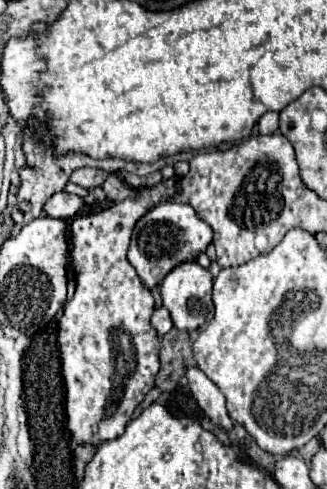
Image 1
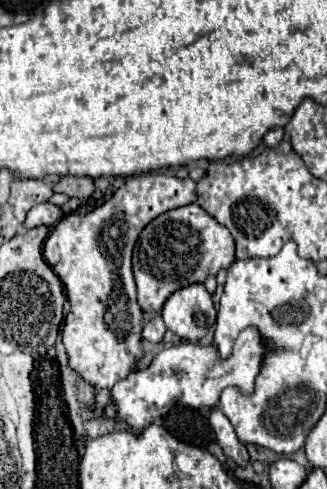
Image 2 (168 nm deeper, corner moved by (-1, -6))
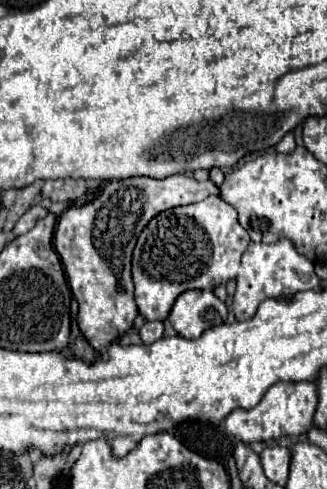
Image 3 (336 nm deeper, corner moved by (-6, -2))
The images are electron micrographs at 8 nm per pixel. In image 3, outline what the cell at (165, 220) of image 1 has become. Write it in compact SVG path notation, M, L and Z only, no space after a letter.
M216 196L160 212L138 236L132 256L138 314L148 322L166 320L174 300L182 292L214 290L220 284L224 286L228 280L236 280L240 258L250 242L248 232L238 222L236 208Z

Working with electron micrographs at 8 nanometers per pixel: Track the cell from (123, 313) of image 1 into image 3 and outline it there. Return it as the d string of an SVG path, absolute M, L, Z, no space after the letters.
M174 174L164 180L126 178L110 180L102 194L84 206L70 206L60 218L54 232L54 248L64 264L72 294L80 306L78 326L96 352L104 352L108 344L132 328L138 314L134 302L134 284L130 274L130 258L142 228L160 212L194 204L206 196L220 196L214 182L198 182L184 174Z

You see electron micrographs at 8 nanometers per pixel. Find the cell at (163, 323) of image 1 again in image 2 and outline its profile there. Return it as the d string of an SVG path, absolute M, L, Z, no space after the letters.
M157 314L157 316L153 316L153 318L145 324L145 328L143 328L143 338L145 338L147 342L161 342L165 330L167 330L167 328L165 328L165 324L163 324L163 318L161 318L161 314Z

